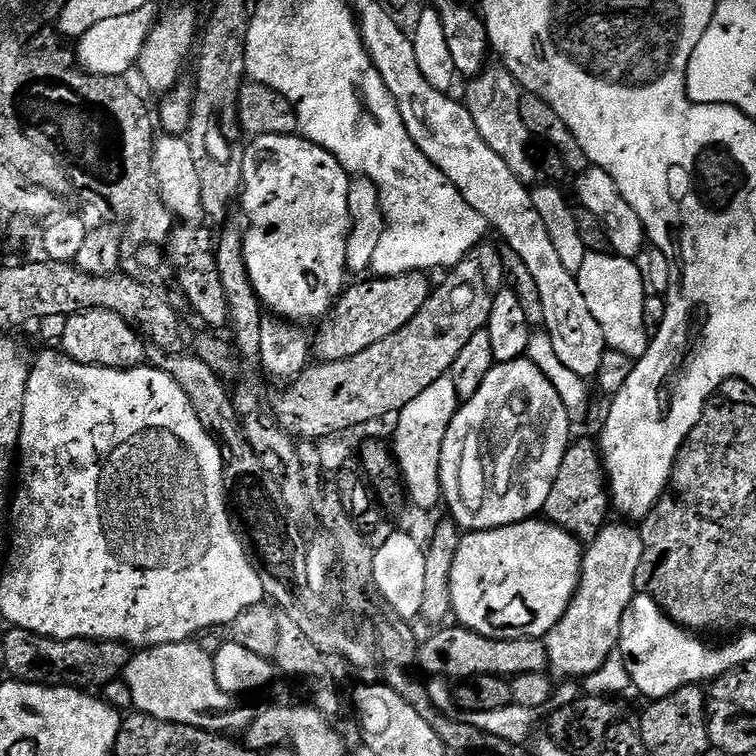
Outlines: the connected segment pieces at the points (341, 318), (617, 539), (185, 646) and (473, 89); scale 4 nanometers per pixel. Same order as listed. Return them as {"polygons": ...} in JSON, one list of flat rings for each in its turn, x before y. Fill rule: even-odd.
{"polygons":[[[407,272,401,276,372,278,369,284,349,283,336,299,331,312,319,325,320,333,314,336,314,352,321,361,342,362,370,350,374,342,390,338,402,326,406,326,422,310,430,295,429,277,422,272]],[[605,523,587,545,576,597,544,640,544,648,548,651,548,668,553,677,585,678,594,675,607,662,610,654,617,651,622,614,626,614,633,596,637,595,636,575,642,562,644,543,631,523,612,523]],[[194,642,163,644,137,651,124,667,123,679,128,683,133,698,132,708,137,713,153,716,166,722,201,728,213,734,243,733,254,719,254,712,239,708,237,701,221,692,207,671,200,672,200,661,205,654]],[[485,67,484,71,467,81,468,93,462,96,462,103,467,108,470,118,474,118,474,126,478,126,478,134,482,134,486,146,490,146,490,150,494,150,494,154,498,154,498,158,502,158,502,162,506,162,506,166,514,170,514,174,522,183,535,185,536,168,528,157,530,137,520,113,522,89,508,68,492,67]]]}

